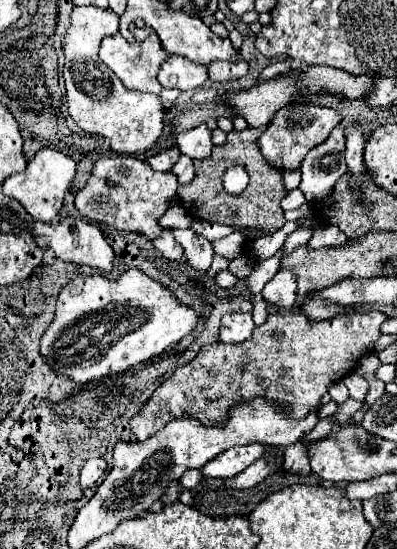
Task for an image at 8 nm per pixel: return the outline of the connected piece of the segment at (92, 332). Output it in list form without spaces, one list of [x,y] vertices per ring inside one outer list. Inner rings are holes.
[[[128,269],[118,281],[102,275],[76,277],[58,295],[56,315],[42,335],[40,353],[56,373],[86,383],[162,355],[190,335],[200,321],[202,313],[180,303],[168,287],[140,269]]]

